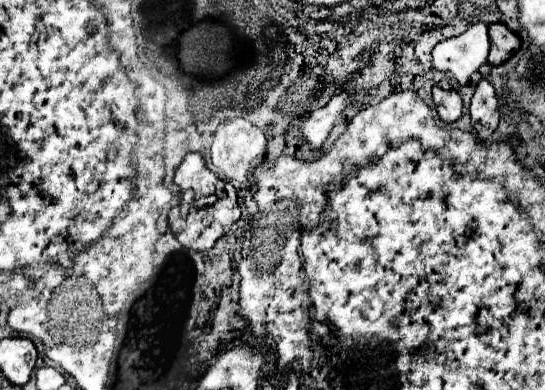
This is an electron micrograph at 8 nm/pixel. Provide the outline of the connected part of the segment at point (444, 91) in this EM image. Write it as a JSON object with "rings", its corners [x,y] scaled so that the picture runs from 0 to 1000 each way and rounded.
{"rings":[[[811,205],[807,215],[800,215],[793,226],[793,251],[796,251],[796,267],[800,267],[804,297],[818,318],[837,313],[848,297],[848,256],[818,205]]]}

